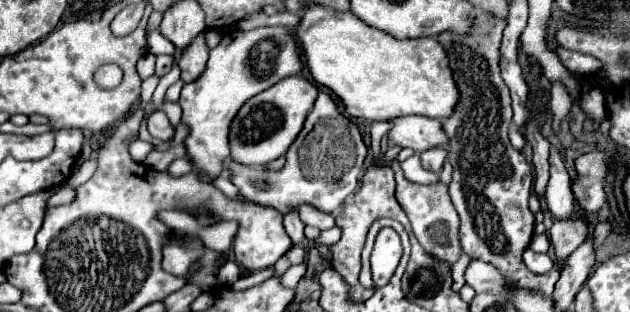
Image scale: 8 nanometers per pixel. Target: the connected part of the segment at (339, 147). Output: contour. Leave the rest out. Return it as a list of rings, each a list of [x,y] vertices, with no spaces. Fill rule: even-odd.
[[[321,91],[313,111],[305,121],[303,131],[289,147],[287,163],[281,171],[261,171],[261,167],[243,167],[235,161],[229,163],[229,169],[233,185],[237,185],[239,193],[247,201],[275,207],[281,213],[287,211],[287,207],[297,209],[301,203],[309,203],[319,211],[333,213],[335,209],[341,207],[345,197],[355,191],[363,171],[365,157],[367,157],[367,147],[361,139],[359,127],[339,111],[331,93]],[[257,181],[265,181],[269,185],[263,189],[259,187],[255,189]]]

